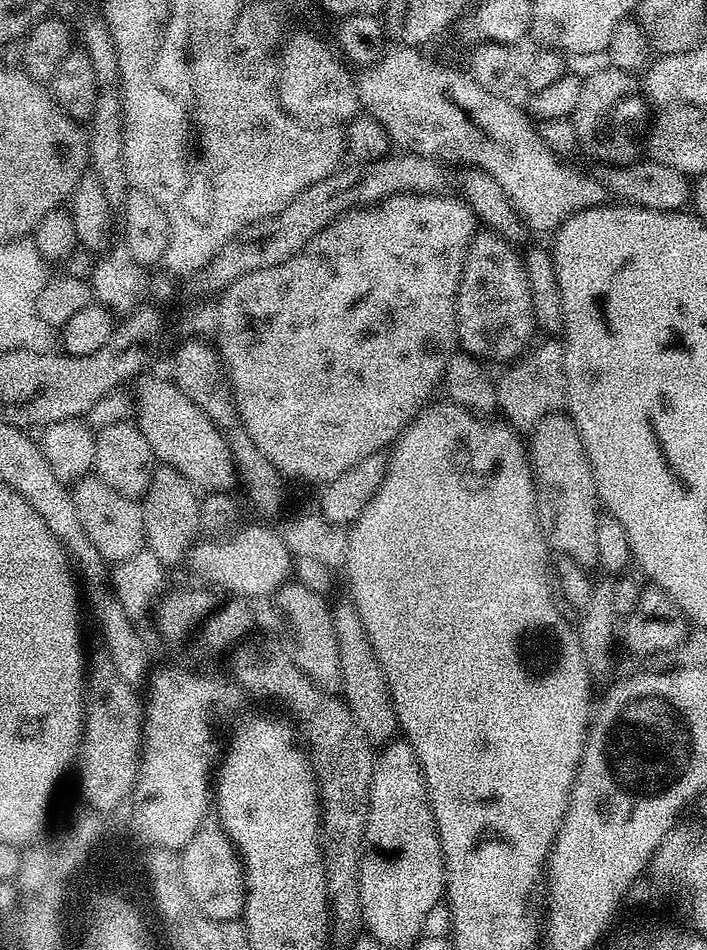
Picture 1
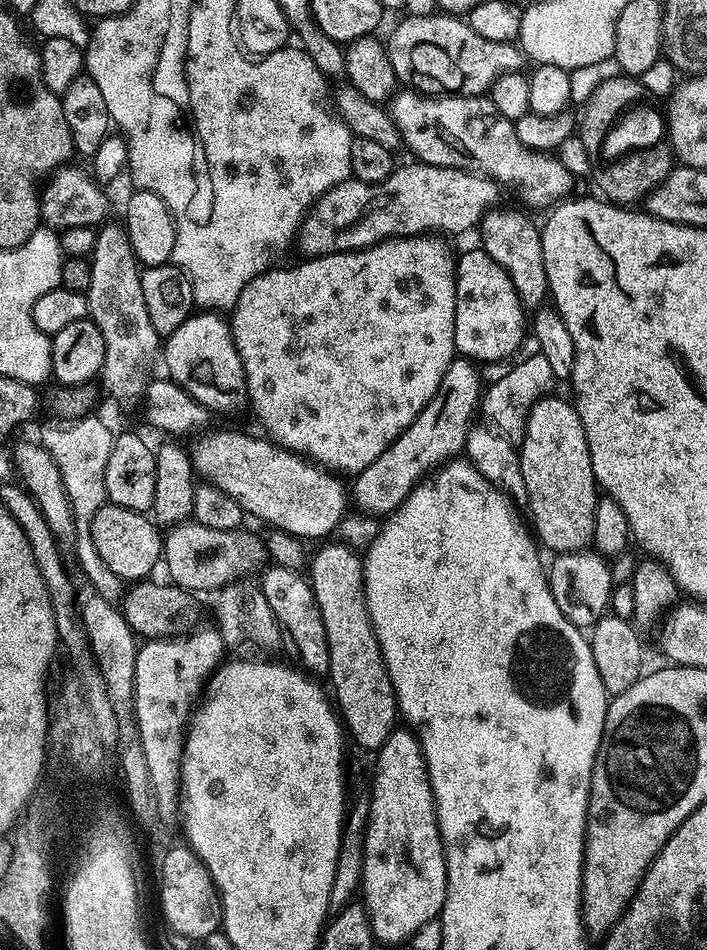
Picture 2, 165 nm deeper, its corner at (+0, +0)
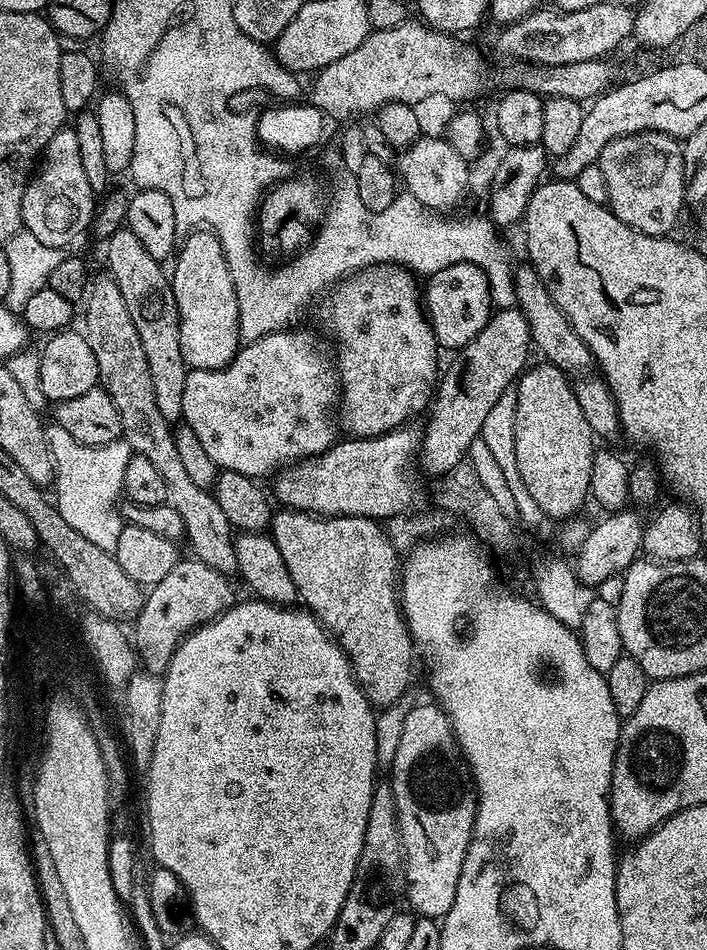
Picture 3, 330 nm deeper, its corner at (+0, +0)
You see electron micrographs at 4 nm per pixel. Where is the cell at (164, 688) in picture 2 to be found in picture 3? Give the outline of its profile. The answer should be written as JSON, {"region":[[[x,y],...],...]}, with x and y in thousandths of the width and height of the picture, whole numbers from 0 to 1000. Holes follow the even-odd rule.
{"region":[[[250,588],[246,600],[240,600],[229,613],[208,620],[201,642],[192,647],[191,689],[207,708],[236,707],[243,689],[260,671],[313,648],[330,635],[328,615],[322,612],[327,609],[318,603],[291,596],[284,589],[264,588]]]}

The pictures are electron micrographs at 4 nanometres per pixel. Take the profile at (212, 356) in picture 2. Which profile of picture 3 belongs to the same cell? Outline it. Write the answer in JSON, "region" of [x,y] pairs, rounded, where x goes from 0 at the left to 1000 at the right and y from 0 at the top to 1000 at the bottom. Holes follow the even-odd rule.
{"region":[[[272,242],[262,248],[266,249],[263,249],[262,253],[259,249],[257,256],[248,266],[246,275],[249,274],[249,279],[245,280],[243,286],[240,282],[243,308],[249,315],[252,331],[255,332],[255,364],[257,366],[257,377],[267,388],[284,387],[286,389],[303,389],[304,387],[318,387],[318,385],[334,376],[334,372],[338,371],[342,365],[339,356],[339,327],[337,326],[337,314],[334,313],[334,306],[331,305],[331,297],[325,293],[325,284],[322,283],[322,277],[317,271],[317,264],[311,258],[311,253],[304,246],[293,242]]]}

